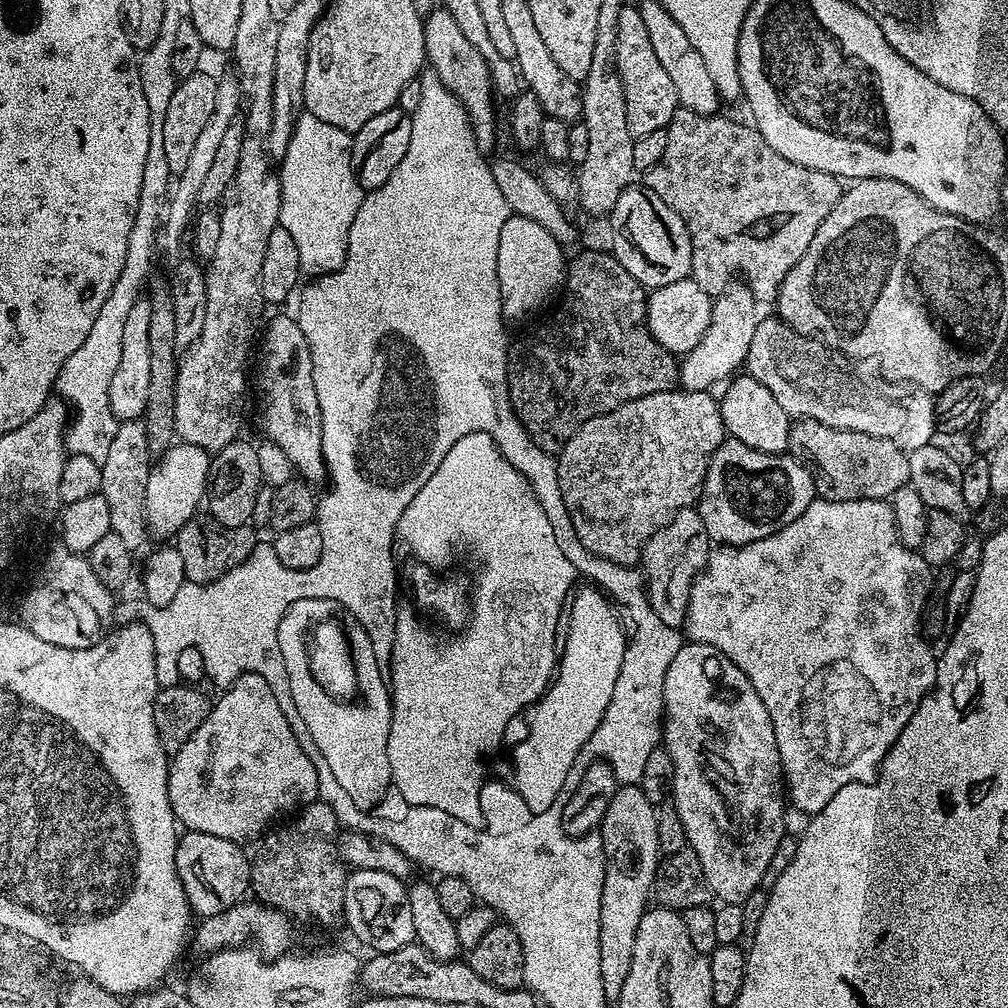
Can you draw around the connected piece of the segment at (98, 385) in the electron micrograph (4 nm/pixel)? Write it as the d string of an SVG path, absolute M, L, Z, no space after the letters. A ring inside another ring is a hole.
M165 22L158 38L149 48L143 49L138 60L142 94L146 94L146 107L150 109L150 146L146 150L146 166L142 170L142 194L138 198L138 214L134 218L134 226L130 226L130 242L126 242L126 262L122 266L122 274L118 274L118 282L106 294L106 302L102 302L102 310L98 310L98 318L94 318L94 326L90 326L90 334L86 334L86 342L66 358L62 370L56 375L54 385L59 399L65 401L71 409L66 429L66 448L73 456L86 454L86 458L94 458L99 464L106 458L110 445L114 443L114 434L118 423L110 410L110 381L114 378L114 369L122 362L122 329L130 314L134 302L141 299L141 288L152 268L152 252L157 251L156 235L160 232L160 222L168 202L170 185L174 174L166 162L166 153L162 147L162 126L166 122L166 110L170 107L170 98L174 98L174 90L178 83L177 74L172 66L174 54L175 23Z

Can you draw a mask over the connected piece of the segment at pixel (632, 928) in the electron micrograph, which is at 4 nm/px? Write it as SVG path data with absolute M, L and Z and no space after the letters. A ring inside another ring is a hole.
M639 783L617 787L610 806L598 829L605 850L605 881L600 899L600 929L598 930L598 970L602 976L602 990L609 1002L622 994L630 961L634 959L634 938L638 938L638 922L650 907L652 883L662 853L658 846L656 805L642 794Z

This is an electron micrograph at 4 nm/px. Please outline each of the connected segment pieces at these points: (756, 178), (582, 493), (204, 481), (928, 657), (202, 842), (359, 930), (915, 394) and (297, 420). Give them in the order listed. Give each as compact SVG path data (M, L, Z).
M679 107L672 115L667 129L666 150L662 153L660 161L646 173L646 186L650 190L654 190L654 194L658 194L658 198L662 198L662 202L666 202L666 206L670 206L670 210L674 210L674 214L678 214L678 218L682 218L682 222L690 234L690 246L692 247L690 279L698 282L698 286L702 286L702 290L706 290L709 296L715 298L729 284L733 283L734 278L739 277L752 291L752 296L757 302L761 305L775 305L776 296L780 292L780 283L786 278L786 274L790 274L790 270L796 265L798 258L802 258L802 254L806 254L806 246L810 246L810 242L814 242L814 234L818 230L818 226L822 226L826 214L830 214L830 210L834 210L842 191L841 181L822 170L810 170L806 166L798 166L798 162L790 162L786 158L782 158L782 154L778 154L778 150L774 150L774 146L770 146L770 142L766 142L766 138L762 138L762 134L757 132L751 123L739 124L736 120L727 120L724 114L714 116L694 114L694 110Z
M673 390L670 392L655 392L646 394L642 398L634 398L614 411L607 412L601 416L595 416L587 420L583 426L577 428L576 433L566 442L564 449L559 452L556 460L556 473L558 474L558 486L562 498L566 502L566 510L574 522L574 530L586 550L590 550L595 556L606 558L610 564L623 564L625 566L636 566L640 564L640 556L644 553L644 543L656 533L674 514L683 508L693 507L697 503L700 487L704 484L704 475L708 469L710 458L714 450L726 438L724 423L720 417L720 406L717 397L711 391L707 392L685 392Z
M173 443L172 447L153 463L146 482L146 518L148 531L153 537L175 537L180 527L197 515L199 506L206 496L208 486L209 453L204 449L185 444Z
M821 500L810 502L806 510L790 526L782 526L774 534L758 542L739 546L720 546L709 551L708 565L703 568L692 584L688 599L688 613L684 619L683 631L694 644L714 646L750 678L750 686L758 690L758 698L770 714L774 726L774 738L778 742L780 765L784 767L786 796L791 807L809 814L822 810L842 786L851 784L871 784L876 779L884 756L892 749L898 734L910 722L914 710L924 701L936 686L937 653L932 653L933 645L925 640L920 622L928 594L934 583L934 568L928 564L919 551L907 548L898 538L892 506L888 500Z
M185 831L183 835L176 841L176 869L178 870L178 878L182 882L182 890L186 890L186 898L188 905L191 906L193 913L197 917L203 918L206 916L213 916L214 914L222 914L226 910L230 910L236 904L241 903L249 895L250 885L252 882L252 865L250 863L249 853L244 853L245 849L239 844L235 844L232 840L226 838L214 838L214 834L202 834L201 832Z
M356 870L344 881L344 910L342 920L348 923L348 928L364 944L372 947L373 953L393 952L402 946L413 943L414 918L410 918L410 902L405 881L394 878L385 872L378 870Z
M778 316L766 319L763 317L757 321L744 363L747 375L758 380L770 391L778 406L786 410L788 417L817 420L831 428L854 430L893 440L908 452L933 441L938 419L934 413L933 397L929 393L894 386L886 394L863 392L861 396L844 398L840 386L834 386L836 380L824 374L826 368L822 366L822 360L816 358L818 352L814 350L814 346L806 344L800 338L791 338L791 333L789 325Z
M276 316L265 325L258 342L254 384L260 390L260 424L269 441L290 458L299 479L313 486L325 483L328 468L322 454L322 428L314 388L313 362L301 326L291 316Z

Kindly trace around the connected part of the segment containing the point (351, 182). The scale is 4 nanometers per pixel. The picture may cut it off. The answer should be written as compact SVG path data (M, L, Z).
M301 111L292 131L290 146L279 161L280 177L280 222L279 227L286 229L298 245L298 262L301 273L305 277L325 276L344 265L348 253L350 226L354 226L356 208L348 203L364 199L366 192L361 188L354 174L352 165L352 136L346 130L338 130L338 126L330 126L330 122L322 122L322 118L314 118L314 114Z

